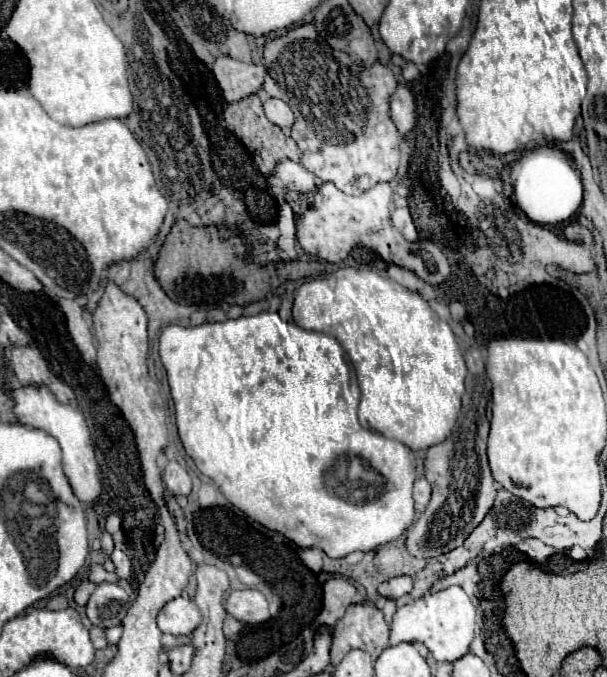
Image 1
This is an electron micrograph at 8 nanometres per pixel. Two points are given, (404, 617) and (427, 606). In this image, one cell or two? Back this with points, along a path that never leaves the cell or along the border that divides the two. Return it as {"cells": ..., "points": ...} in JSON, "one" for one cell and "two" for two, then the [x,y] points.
{"cells":"one","points":[[421,613]]}

